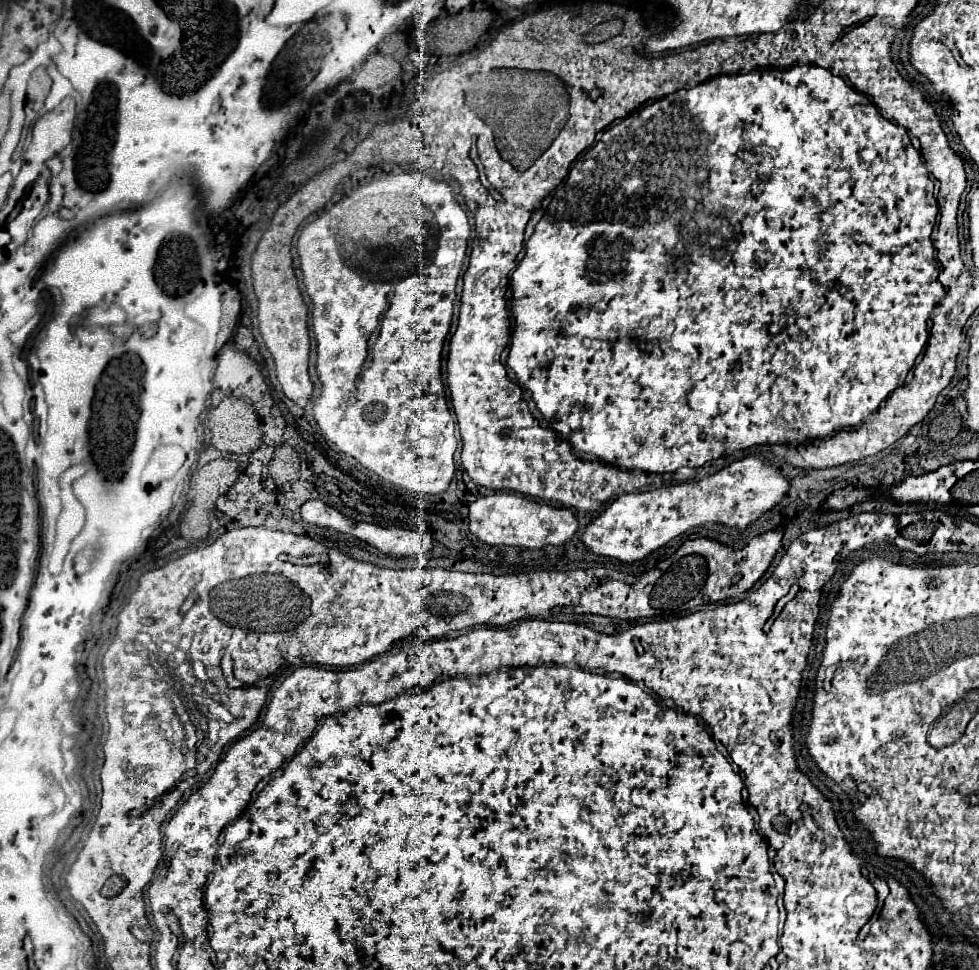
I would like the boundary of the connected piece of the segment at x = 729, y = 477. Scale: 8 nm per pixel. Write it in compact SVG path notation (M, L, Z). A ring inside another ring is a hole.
M746 457L700 481L616 497L612 505L584 529L582 541L596 555L632 563L644 559L648 553L664 547L670 539L688 533L702 523L718 521L730 527L744 529L764 511L780 503L786 491L788 479L782 477L780 471L764 463L760 457Z

